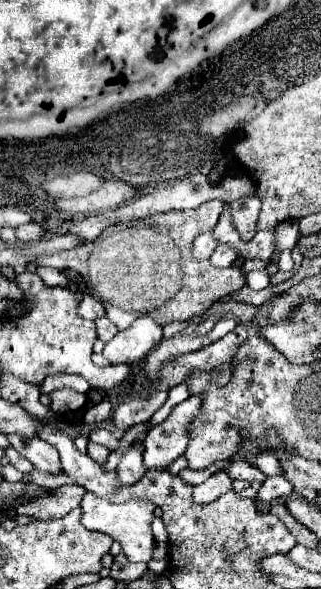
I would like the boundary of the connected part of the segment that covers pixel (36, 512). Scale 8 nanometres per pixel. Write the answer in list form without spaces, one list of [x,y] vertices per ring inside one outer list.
[[[63,485],[59,489],[49,491],[41,499],[33,499],[29,503],[19,505],[17,515],[27,515],[33,519],[59,519],[67,511],[79,507],[81,499],[85,495],[85,489],[81,485]]]

